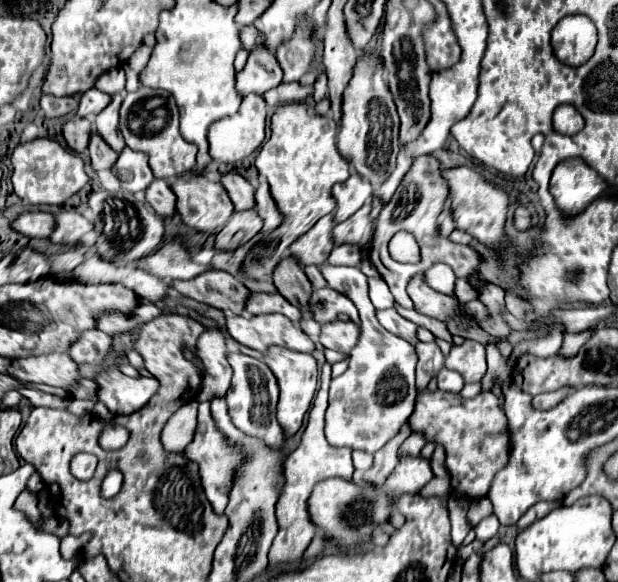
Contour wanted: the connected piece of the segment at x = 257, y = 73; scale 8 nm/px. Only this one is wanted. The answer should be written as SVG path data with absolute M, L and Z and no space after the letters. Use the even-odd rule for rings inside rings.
M250 25L240 30L240 39L244 48L248 48L248 62L242 72L236 74L236 86L242 96L246 94L264 94L270 88L276 88L282 82L282 68L276 56L262 42L260 30Z

